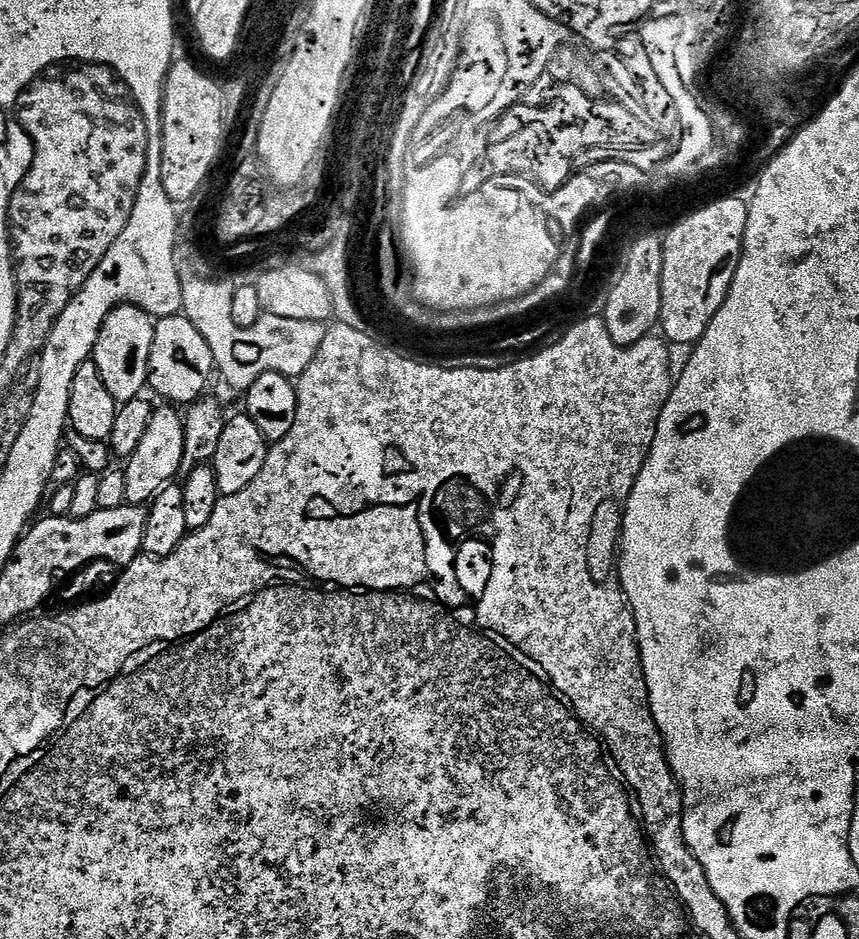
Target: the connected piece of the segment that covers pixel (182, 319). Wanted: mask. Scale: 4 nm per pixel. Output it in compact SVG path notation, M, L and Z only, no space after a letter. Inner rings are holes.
M183 314L162 316L156 320L154 342L150 346L150 366L148 367L148 388L161 396L161 401L173 405L189 406L205 395L204 387L211 382L217 371L214 354L210 354L210 346L206 346L206 338L198 334L198 330L188 317Z

